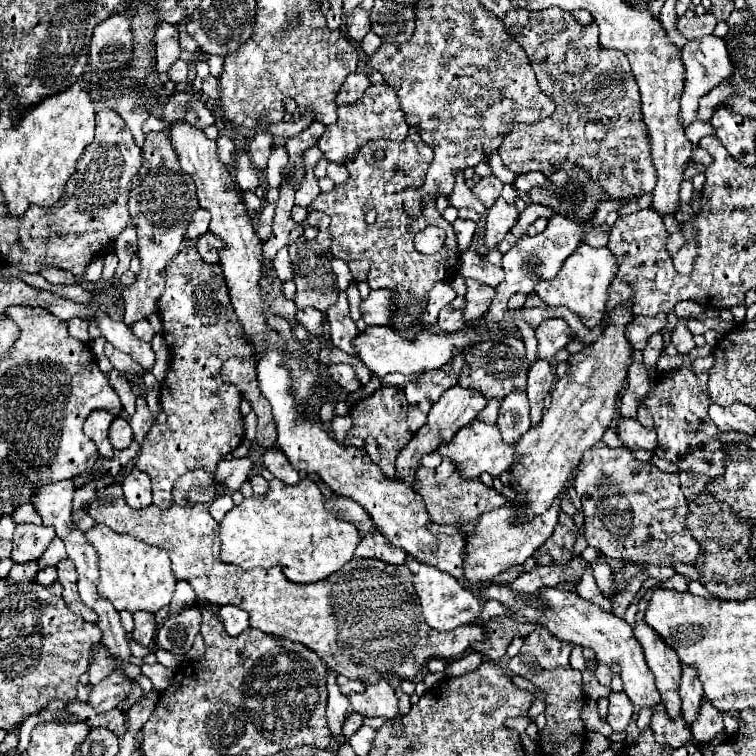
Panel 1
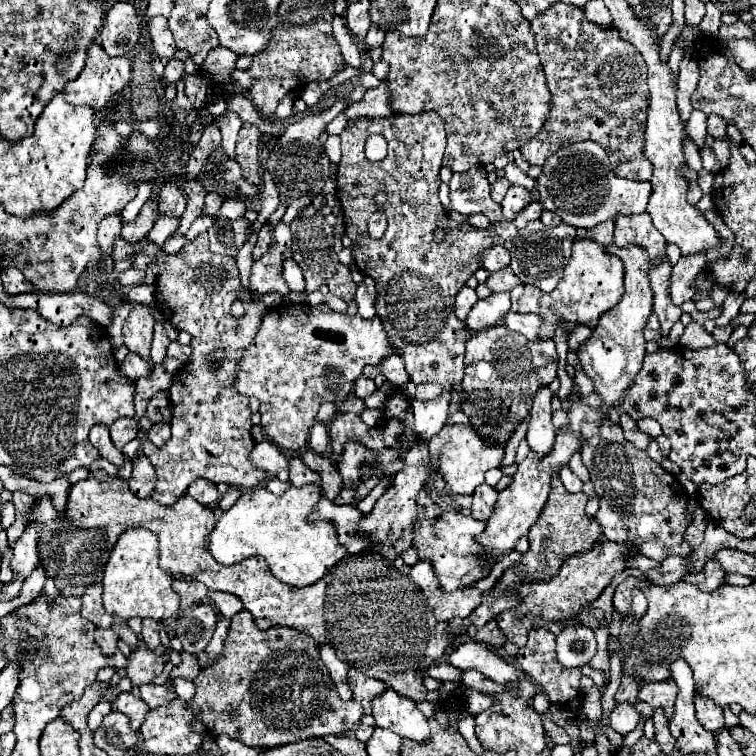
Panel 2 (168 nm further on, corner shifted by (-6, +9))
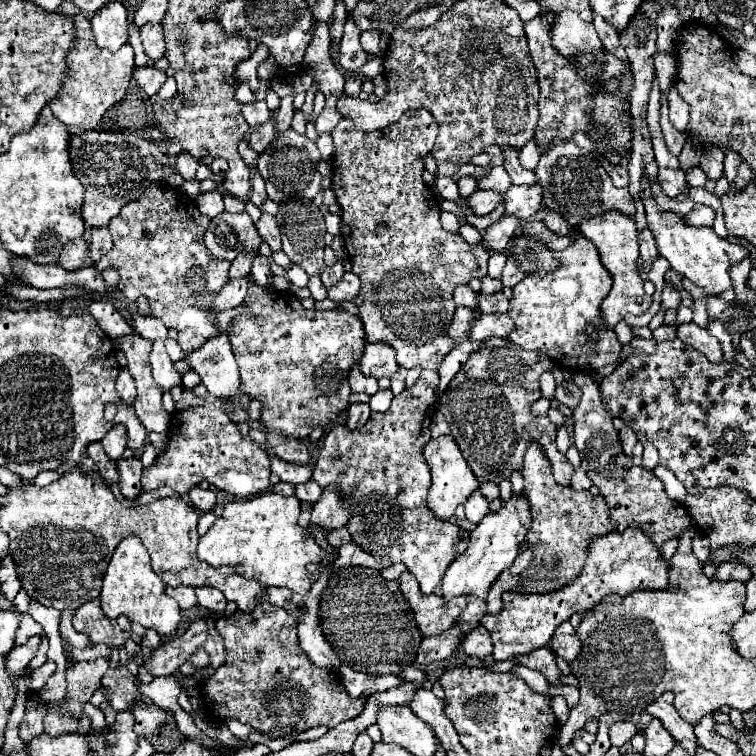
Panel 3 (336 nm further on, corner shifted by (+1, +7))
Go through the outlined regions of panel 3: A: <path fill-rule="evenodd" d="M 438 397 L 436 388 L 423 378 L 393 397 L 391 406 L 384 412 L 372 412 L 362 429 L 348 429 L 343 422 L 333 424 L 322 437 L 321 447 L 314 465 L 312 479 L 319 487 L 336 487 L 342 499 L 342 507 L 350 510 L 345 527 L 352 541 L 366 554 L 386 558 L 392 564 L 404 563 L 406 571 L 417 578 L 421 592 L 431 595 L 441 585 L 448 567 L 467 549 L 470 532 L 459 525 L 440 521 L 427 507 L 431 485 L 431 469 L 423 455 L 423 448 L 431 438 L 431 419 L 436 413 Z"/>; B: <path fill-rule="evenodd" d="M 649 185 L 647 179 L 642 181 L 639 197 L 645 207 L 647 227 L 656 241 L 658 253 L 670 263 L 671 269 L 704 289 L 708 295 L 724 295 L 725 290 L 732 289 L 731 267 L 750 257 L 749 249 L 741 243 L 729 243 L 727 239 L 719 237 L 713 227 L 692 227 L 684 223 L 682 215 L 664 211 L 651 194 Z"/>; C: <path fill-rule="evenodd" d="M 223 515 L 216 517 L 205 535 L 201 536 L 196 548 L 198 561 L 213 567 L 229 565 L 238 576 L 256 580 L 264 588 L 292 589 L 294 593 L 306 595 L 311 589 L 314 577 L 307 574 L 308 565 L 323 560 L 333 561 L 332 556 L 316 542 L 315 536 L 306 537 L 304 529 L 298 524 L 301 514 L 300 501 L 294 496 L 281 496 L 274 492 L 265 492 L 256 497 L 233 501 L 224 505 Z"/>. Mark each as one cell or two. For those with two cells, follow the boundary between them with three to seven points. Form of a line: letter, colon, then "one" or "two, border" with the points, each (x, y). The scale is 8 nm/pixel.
A: one
B: one
C: one

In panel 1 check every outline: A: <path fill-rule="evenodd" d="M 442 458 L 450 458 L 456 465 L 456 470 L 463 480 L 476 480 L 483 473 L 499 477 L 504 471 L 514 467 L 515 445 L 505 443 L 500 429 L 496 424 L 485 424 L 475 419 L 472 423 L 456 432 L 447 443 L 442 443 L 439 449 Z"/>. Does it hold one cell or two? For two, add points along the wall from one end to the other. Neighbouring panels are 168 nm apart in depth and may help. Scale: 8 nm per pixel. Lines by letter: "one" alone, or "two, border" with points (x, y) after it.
A: one

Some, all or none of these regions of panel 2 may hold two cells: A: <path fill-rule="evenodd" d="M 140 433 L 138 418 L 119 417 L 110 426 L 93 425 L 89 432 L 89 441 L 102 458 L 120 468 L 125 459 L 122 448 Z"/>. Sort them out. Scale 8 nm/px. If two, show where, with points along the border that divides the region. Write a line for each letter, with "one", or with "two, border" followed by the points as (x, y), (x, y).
A: two, border (109, 426), (109, 436), (113, 444), (121, 450)

